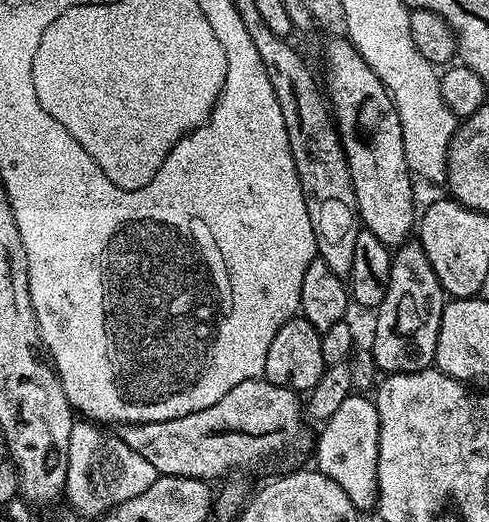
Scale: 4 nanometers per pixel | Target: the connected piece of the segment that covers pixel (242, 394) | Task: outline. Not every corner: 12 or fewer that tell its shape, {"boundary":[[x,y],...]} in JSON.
{"boundary":[[257,378],[118,435],[161,476],[216,482],[308,436],[302,400]]}

